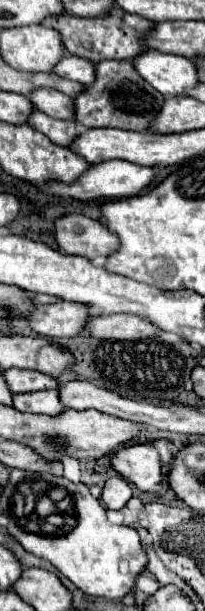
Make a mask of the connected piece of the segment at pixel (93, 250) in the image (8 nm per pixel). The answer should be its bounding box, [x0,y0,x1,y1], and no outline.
[55,213,119,259]

